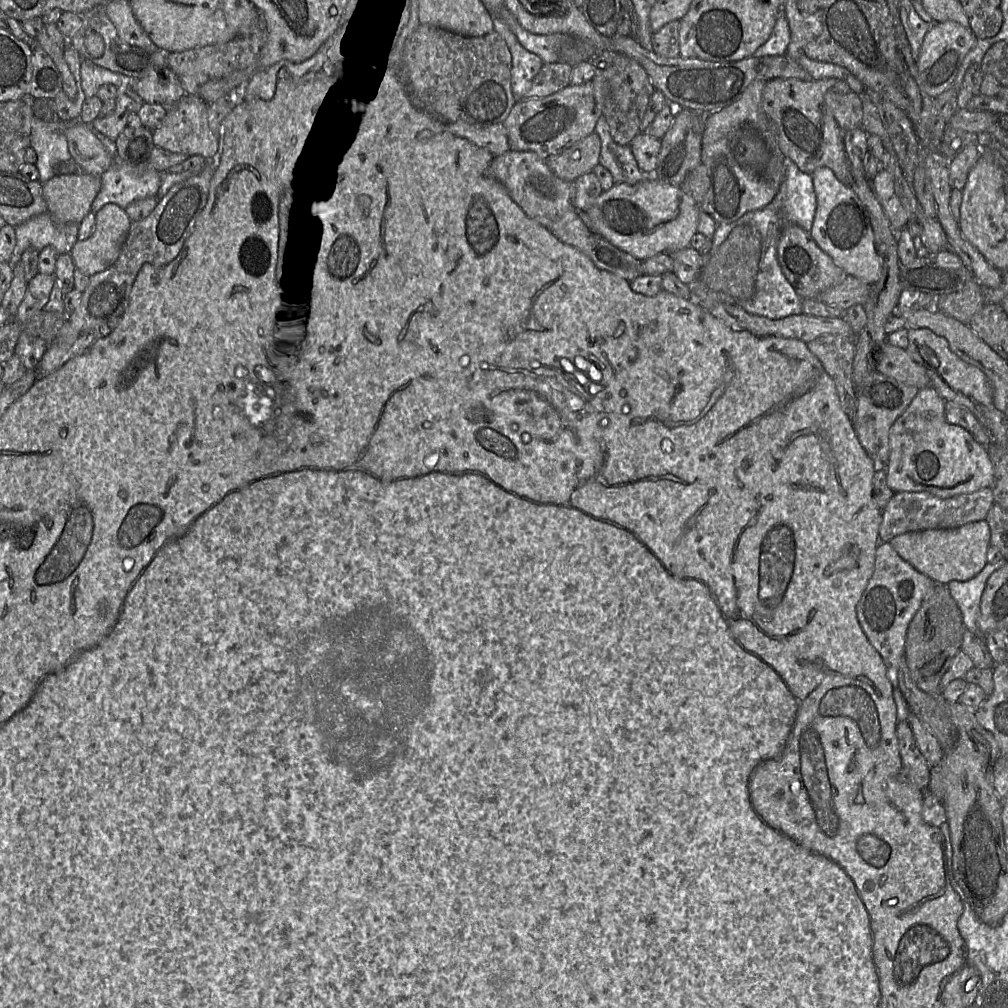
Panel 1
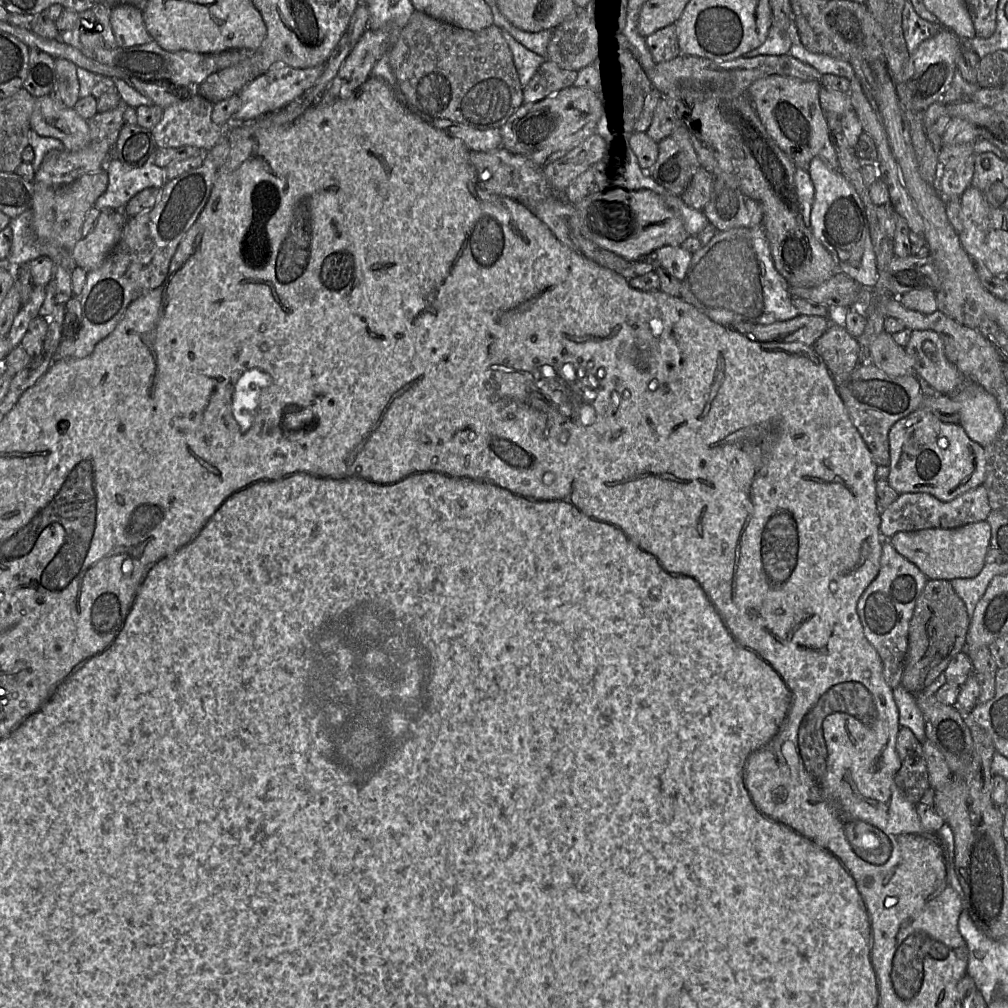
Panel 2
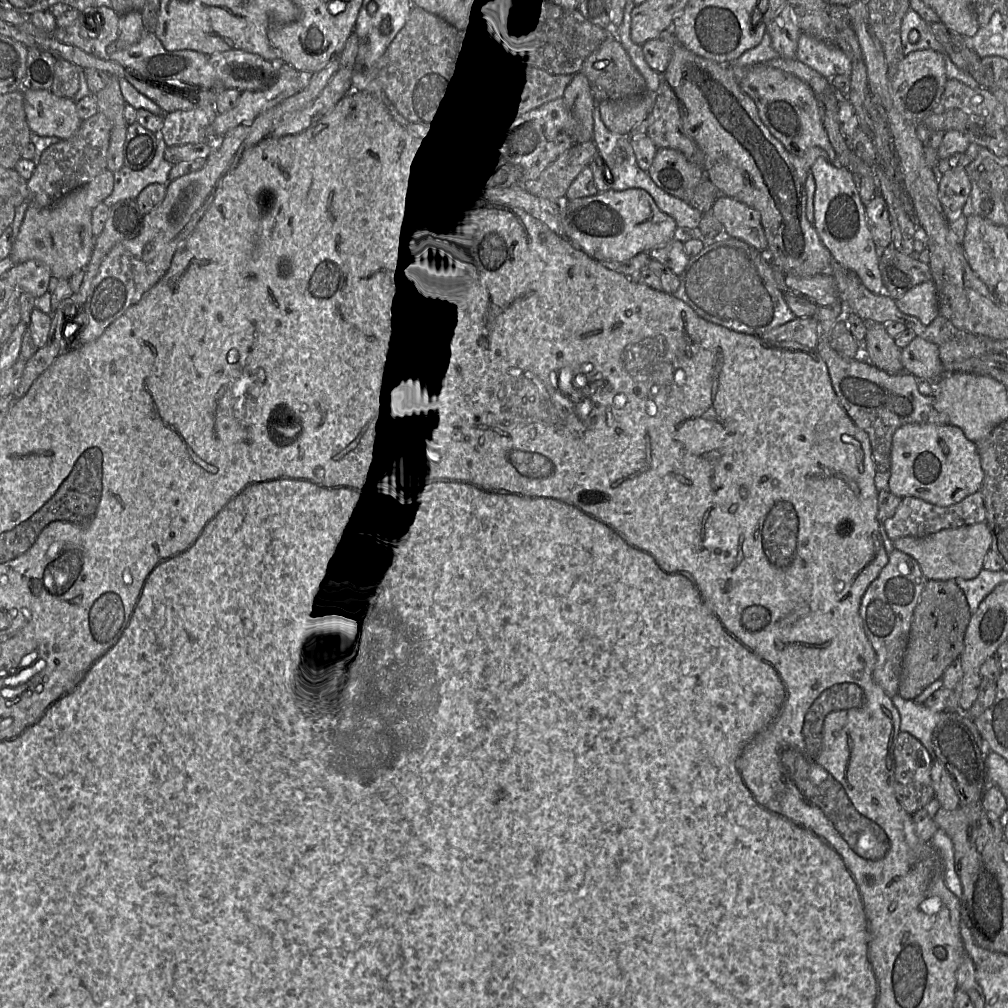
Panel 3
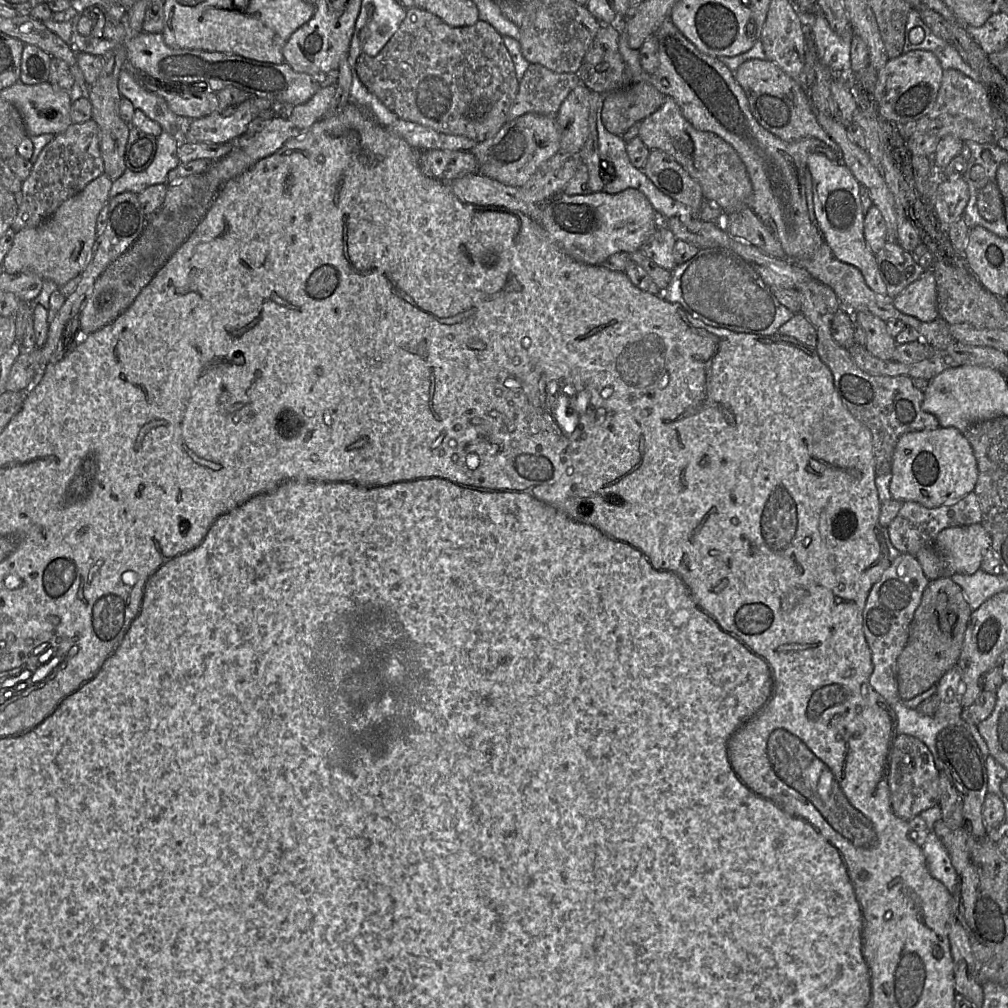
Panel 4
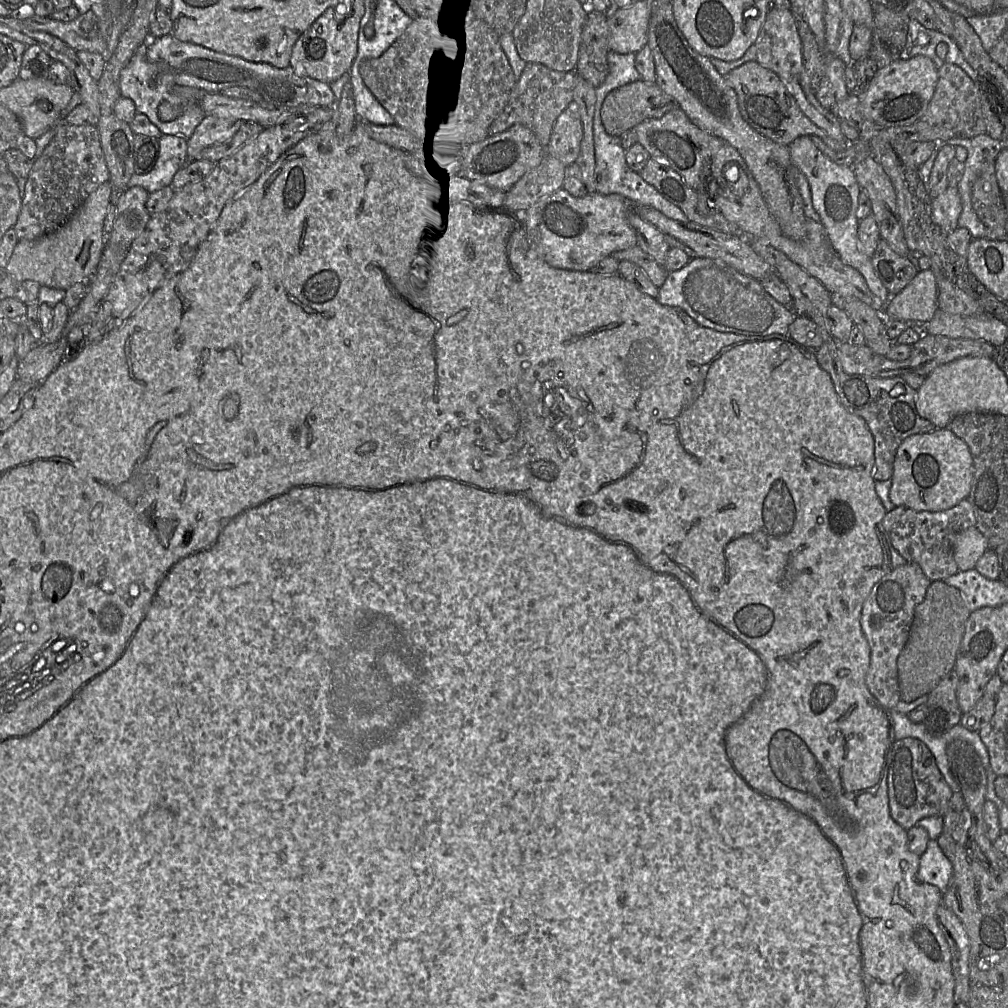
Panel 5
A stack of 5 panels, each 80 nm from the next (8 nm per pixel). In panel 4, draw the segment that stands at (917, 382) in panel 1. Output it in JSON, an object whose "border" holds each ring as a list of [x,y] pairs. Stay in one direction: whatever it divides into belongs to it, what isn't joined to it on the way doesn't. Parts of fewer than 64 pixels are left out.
{"border":[[[860,311],[853,314],[866,333],[865,347],[882,360],[893,360],[897,343],[887,329],[886,321],[868,312]]]}

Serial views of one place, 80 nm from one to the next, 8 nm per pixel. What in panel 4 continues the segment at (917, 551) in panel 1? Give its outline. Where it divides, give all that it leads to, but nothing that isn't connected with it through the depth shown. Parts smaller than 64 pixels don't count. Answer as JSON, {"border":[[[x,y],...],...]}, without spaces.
{"border":[[[981,523],[946,528],[938,534],[933,549],[947,564],[948,577],[953,574],[972,575],[981,569],[985,554],[992,549],[992,534]]]}

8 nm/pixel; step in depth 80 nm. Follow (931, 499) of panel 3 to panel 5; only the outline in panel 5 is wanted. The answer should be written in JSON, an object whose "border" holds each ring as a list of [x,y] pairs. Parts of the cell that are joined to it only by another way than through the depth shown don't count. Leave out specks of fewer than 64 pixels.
{"border":[[[948,428],[907,437],[899,446],[890,498],[896,506],[917,511],[942,511],[956,506],[971,491],[974,461],[967,443]]]}

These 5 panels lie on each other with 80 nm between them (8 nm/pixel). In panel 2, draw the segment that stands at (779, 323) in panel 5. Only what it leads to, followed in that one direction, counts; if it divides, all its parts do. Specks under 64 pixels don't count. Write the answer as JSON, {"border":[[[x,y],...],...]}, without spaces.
{"border":[[[761,223],[755,227],[717,231],[708,244],[693,253],[686,275],[681,280],[680,297],[714,322],[733,328],[741,322],[769,325],[798,316],[789,289],[787,280],[774,266],[770,245]]]}

